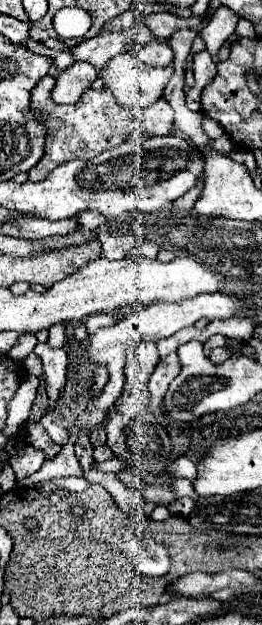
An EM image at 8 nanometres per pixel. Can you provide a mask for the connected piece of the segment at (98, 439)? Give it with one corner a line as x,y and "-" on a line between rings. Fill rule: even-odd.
114,404
112,408
108,408
108,412
106,412
106,418
100,422
100,426
90,434
90,440
92,440
92,444
94,446
102,446
102,444
106,444
106,428
104,426
108,426
108,418
110,418
110,414
114,412
114,408
116,408
118,404

